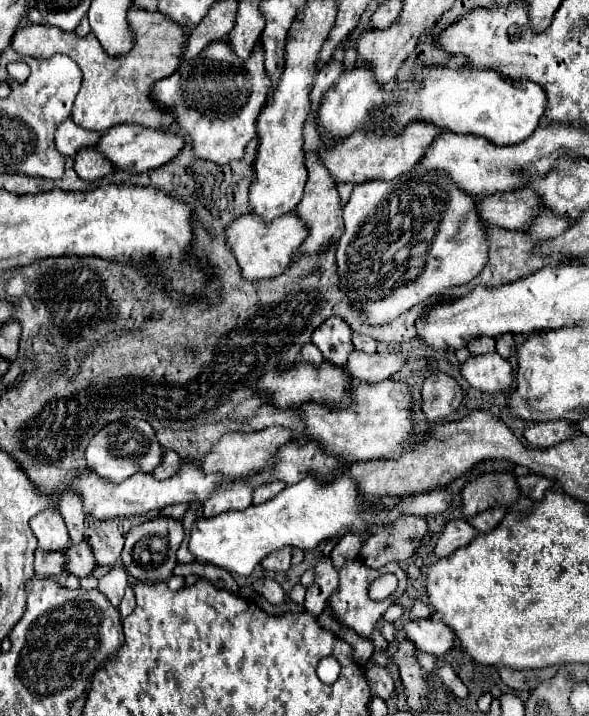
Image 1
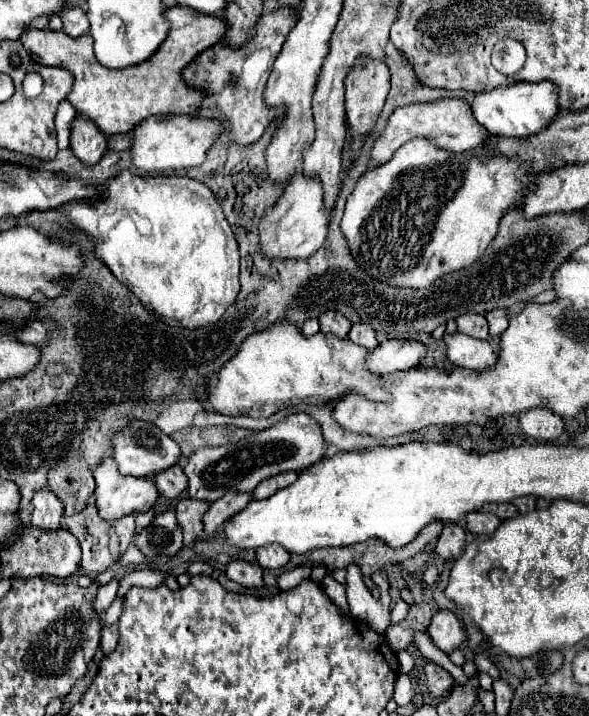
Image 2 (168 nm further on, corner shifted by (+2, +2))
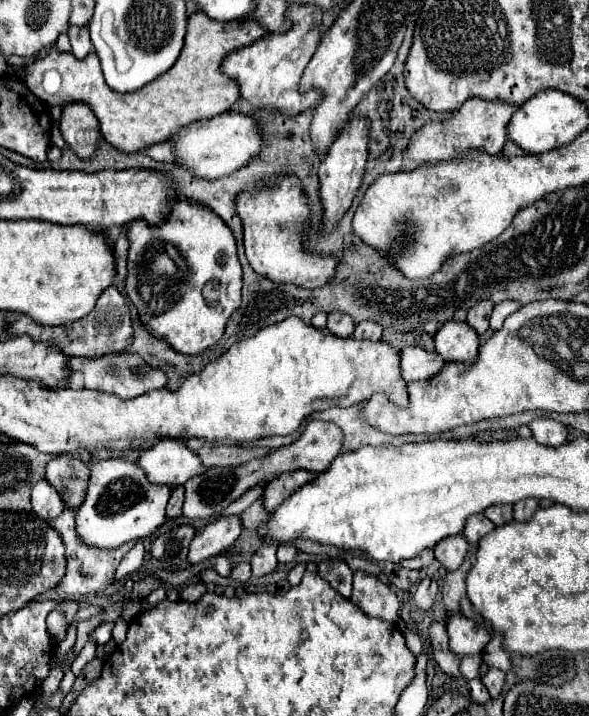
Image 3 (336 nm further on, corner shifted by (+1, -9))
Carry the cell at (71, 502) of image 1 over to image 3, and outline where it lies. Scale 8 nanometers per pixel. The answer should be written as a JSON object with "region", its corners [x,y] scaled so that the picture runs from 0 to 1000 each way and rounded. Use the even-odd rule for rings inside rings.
{"region":[[[109,633],[95,635],[78,652],[78,672],[102,689],[119,711],[132,711],[146,694],[153,655],[139,641]]]}

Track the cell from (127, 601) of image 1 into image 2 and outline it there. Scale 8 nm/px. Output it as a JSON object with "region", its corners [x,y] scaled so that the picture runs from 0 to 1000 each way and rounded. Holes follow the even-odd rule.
{"region":[[[197,834],[188,846],[178,853],[175,867],[178,873],[188,874],[202,866],[209,853],[209,837]]]}

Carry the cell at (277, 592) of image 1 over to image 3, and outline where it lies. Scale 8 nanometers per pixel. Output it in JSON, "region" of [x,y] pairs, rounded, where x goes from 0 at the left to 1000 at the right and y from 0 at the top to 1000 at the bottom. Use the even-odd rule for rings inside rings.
{"region":[[[404,786],[404,789],[397,792],[397,797],[390,800],[390,806],[397,806],[397,809],[407,811],[407,814],[418,814],[418,811],[424,811],[424,806],[428,806],[428,795],[424,795],[421,786]]]}

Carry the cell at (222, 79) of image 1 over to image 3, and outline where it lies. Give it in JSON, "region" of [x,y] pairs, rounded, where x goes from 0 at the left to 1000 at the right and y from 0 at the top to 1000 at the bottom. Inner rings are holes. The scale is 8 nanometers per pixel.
{"region":[[[492,7],[489,10],[492,24],[492,41],[479,49],[455,49],[428,63],[407,66],[394,71],[374,91],[380,105],[390,105],[404,116],[407,135],[428,147],[428,152],[465,152],[482,158],[486,163],[503,163],[506,158],[533,149],[540,141],[540,133],[533,127],[523,127],[520,133],[509,133],[506,116],[513,108],[516,94],[523,91],[526,80],[533,77],[540,60],[543,60],[543,38],[547,38],[547,15],[537,10],[509,10]]]}

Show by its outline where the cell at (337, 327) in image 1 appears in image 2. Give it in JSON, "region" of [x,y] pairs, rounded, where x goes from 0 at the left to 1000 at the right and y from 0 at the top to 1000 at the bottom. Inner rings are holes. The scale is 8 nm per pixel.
{"region":[[[548,436],[542,441],[545,464],[565,464],[576,472],[586,472],[596,461],[596,450],[579,436]]]}

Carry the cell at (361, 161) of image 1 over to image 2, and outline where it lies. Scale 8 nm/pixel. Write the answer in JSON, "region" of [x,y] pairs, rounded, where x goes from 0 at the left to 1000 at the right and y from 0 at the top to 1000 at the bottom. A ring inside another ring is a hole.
{"region":[[[749,137],[742,142],[725,142],[725,145],[694,145],[694,148],[674,151],[664,159],[654,184],[640,193],[633,204],[637,229],[660,226],[674,207],[715,190],[739,196],[749,207],[759,207],[769,212],[789,212],[789,209],[803,209],[810,201],[817,201],[817,196],[823,196],[823,179],[817,179],[817,173],[803,168],[800,145],[786,137]]]}

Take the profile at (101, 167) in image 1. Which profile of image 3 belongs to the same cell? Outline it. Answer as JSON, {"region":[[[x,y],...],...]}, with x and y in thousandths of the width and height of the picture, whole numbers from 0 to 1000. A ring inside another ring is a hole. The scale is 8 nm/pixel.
{"region":[[[122,144],[105,152],[102,183],[115,205],[136,219],[153,222],[170,200],[170,172],[143,144]]]}

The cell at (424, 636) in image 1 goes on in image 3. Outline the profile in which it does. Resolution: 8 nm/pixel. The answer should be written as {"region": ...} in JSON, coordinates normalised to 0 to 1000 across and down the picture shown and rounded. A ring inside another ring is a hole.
{"region":[[[764,859],[757,870],[757,884],[764,892],[764,909],[781,918],[812,915],[832,892],[822,876],[812,876],[801,865],[791,865],[788,859]]]}

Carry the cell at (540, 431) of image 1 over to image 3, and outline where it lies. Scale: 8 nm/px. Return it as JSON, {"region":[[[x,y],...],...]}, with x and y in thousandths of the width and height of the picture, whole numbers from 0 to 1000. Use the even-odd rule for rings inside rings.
{"region":[[[917,582],[917,585],[907,585],[900,591],[900,599],[903,599],[903,610],[920,619],[920,622],[930,622],[930,624],[947,624],[961,616],[961,605],[964,599],[941,588],[941,585],[930,585],[930,582]]]}

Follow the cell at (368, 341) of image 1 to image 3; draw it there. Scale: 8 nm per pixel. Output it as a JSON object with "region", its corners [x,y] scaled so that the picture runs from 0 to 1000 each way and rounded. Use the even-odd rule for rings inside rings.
{"region":[[[615,448],[604,454],[601,462],[601,473],[625,473],[625,476],[645,476],[649,468],[649,457],[642,457],[642,451],[628,451],[628,448]]]}

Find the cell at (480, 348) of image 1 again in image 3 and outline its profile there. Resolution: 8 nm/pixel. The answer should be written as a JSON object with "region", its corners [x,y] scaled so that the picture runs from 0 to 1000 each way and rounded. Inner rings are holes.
{"region":[[[815,420],[812,426],[805,426],[798,434],[795,434],[795,443],[791,443],[791,451],[812,465],[812,468],[822,468],[832,457],[829,457],[829,443],[835,437],[835,423],[832,420]]]}

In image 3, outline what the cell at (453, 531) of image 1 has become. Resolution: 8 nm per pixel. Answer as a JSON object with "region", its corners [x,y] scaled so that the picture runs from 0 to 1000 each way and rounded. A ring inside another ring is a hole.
{"region":[[[788,747],[757,750],[757,753],[750,753],[750,758],[744,758],[744,761],[737,764],[740,781],[744,781],[761,797],[771,797],[771,795],[781,792],[781,786],[784,786],[788,778],[791,778],[791,770],[795,770],[795,758],[791,758]]]}

